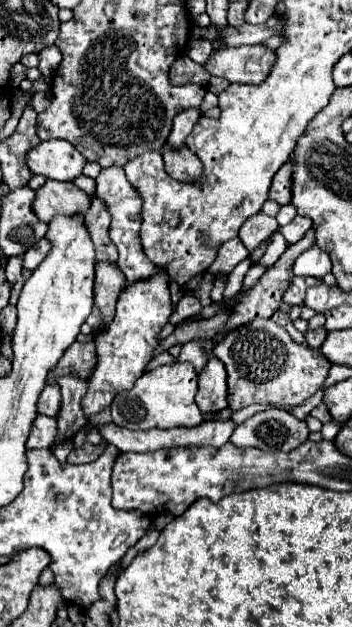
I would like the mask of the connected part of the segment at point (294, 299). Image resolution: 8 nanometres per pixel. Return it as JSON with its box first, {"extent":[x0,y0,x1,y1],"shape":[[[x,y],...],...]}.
{"extent":[283,276,321,306],"shape":[[[297,276],[297,278],[293,278],[291,286],[287,288],[287,292],[283,296],[283,302],[289,304],[289,306],[301,306],[303,298],[305,298],[305,290],[315,286],[315,284],[319,284],[319,282],[321,282],[321,278],[317,280],[317,278],[311,278],[311,276],[307,276],[307,278],[299,278]]]}

